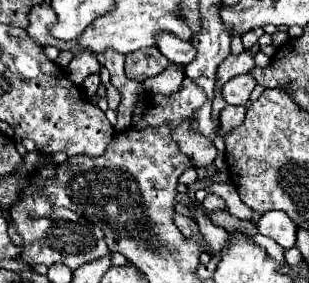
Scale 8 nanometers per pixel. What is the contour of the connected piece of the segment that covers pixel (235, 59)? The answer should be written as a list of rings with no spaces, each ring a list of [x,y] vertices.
[[[250,49],[242,51],[240,55],[228,55],[224,59],[224,63],[218,67],[218,89],[222,89],[222,85],[242,73],[250,73],[250,69],[254,67],[254,53]]]

